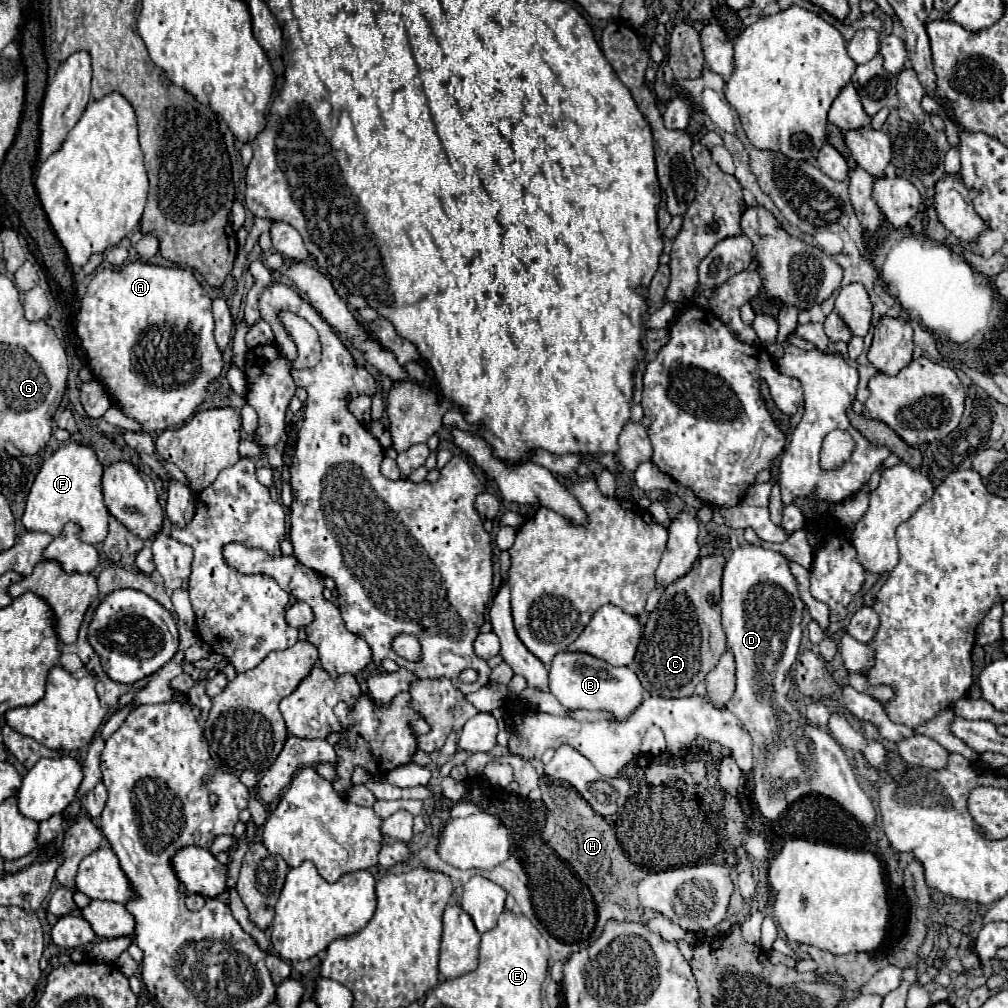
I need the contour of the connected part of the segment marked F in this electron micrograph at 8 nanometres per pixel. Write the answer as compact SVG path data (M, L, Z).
M75 442L61 444L61 448L53 452L53 456L45 458L39 474L35 476L35 482L27 496L25 514L21 518L23 528L27 532L45 532L57 538L63 526L67 522L73 522L79 526L77 538L81 538L81 542L89 542L91 546L101 544L107 536L109 526L109 510L101 494L101 474L103 466L89 446L79 446Z

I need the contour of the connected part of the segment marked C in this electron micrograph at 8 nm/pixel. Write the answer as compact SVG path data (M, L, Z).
M709 554L699 556L691 570L679 578L677 582L669 584L657 604L657 608L649 614L649 620L643 628L641 646L637 646L635 658L635 674L639 676L643 688L649 694L661 694L663 698L687 698L695 694L695 686L705 680L707 672L715 668L719 656L725 652L725 630L721 626L721 574L725 566L723 554Z

